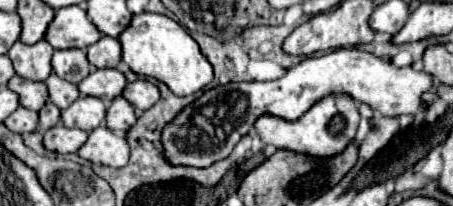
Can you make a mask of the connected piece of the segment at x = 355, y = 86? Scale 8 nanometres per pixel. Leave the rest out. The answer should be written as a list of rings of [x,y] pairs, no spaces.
[[[336,50],[320,58],[306,58],[272,82],[232,82],[204,92],[196,102],[186,106],[162,132],[164,156],[172,164],[192,164],[204,168],[224,160],[238,140],[248,134],[262,114],[274,114],[284,120],[298,120],[308,108],[328,94],[350,94],[354,100],[368,104],[384,116],[414,116],[424,110],[422,94],[434,86],[434,78],[412,66],[398,68],[386,58],[362,50]]]

